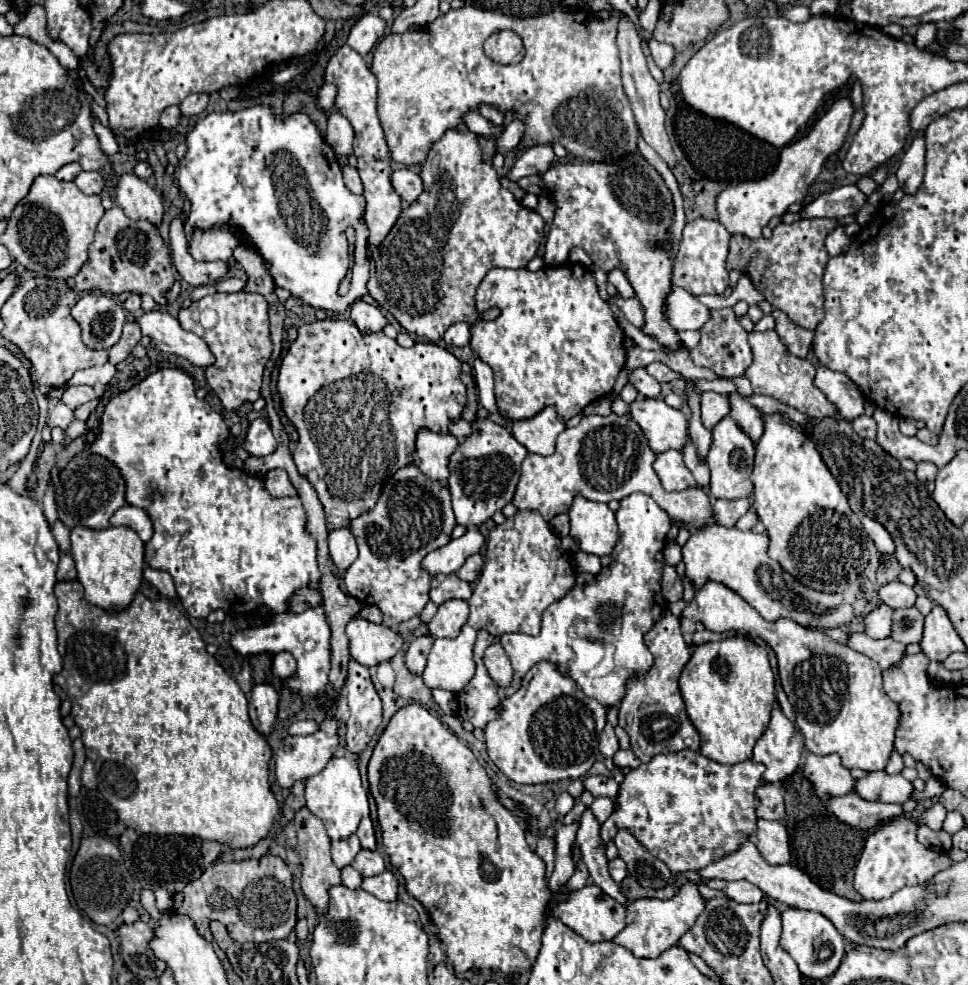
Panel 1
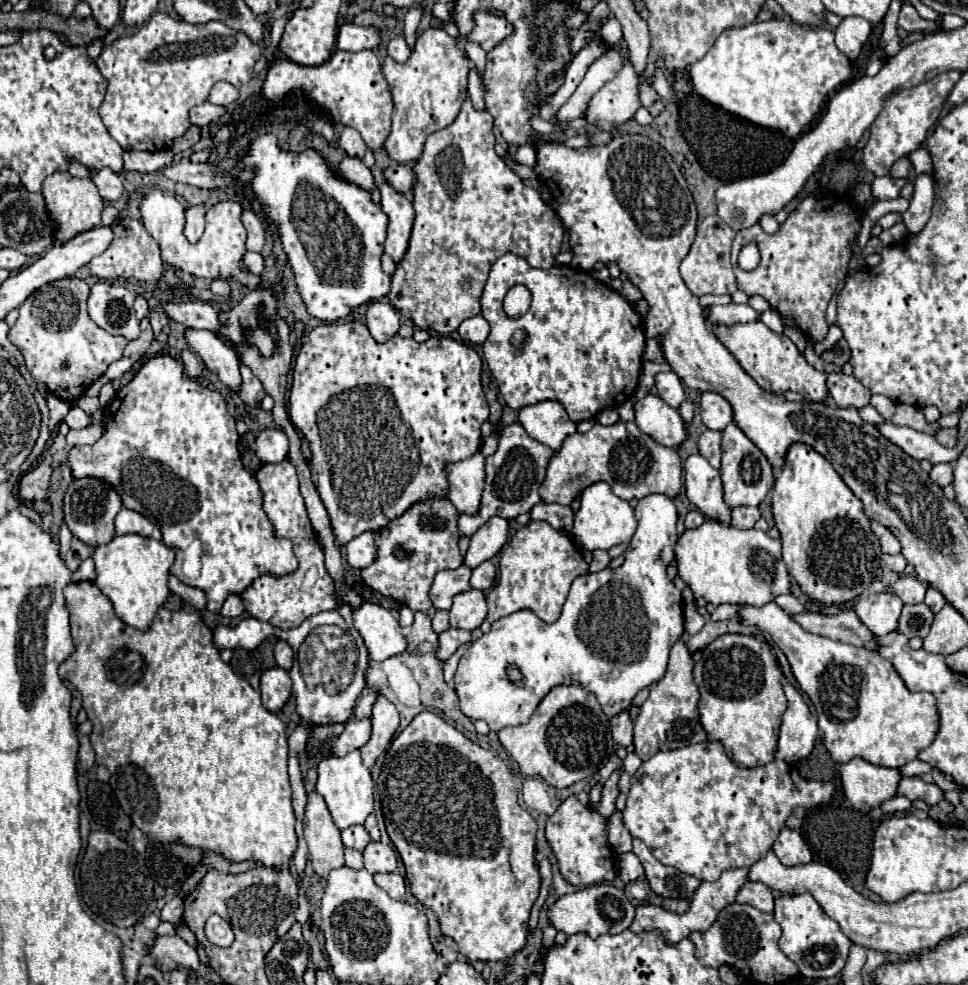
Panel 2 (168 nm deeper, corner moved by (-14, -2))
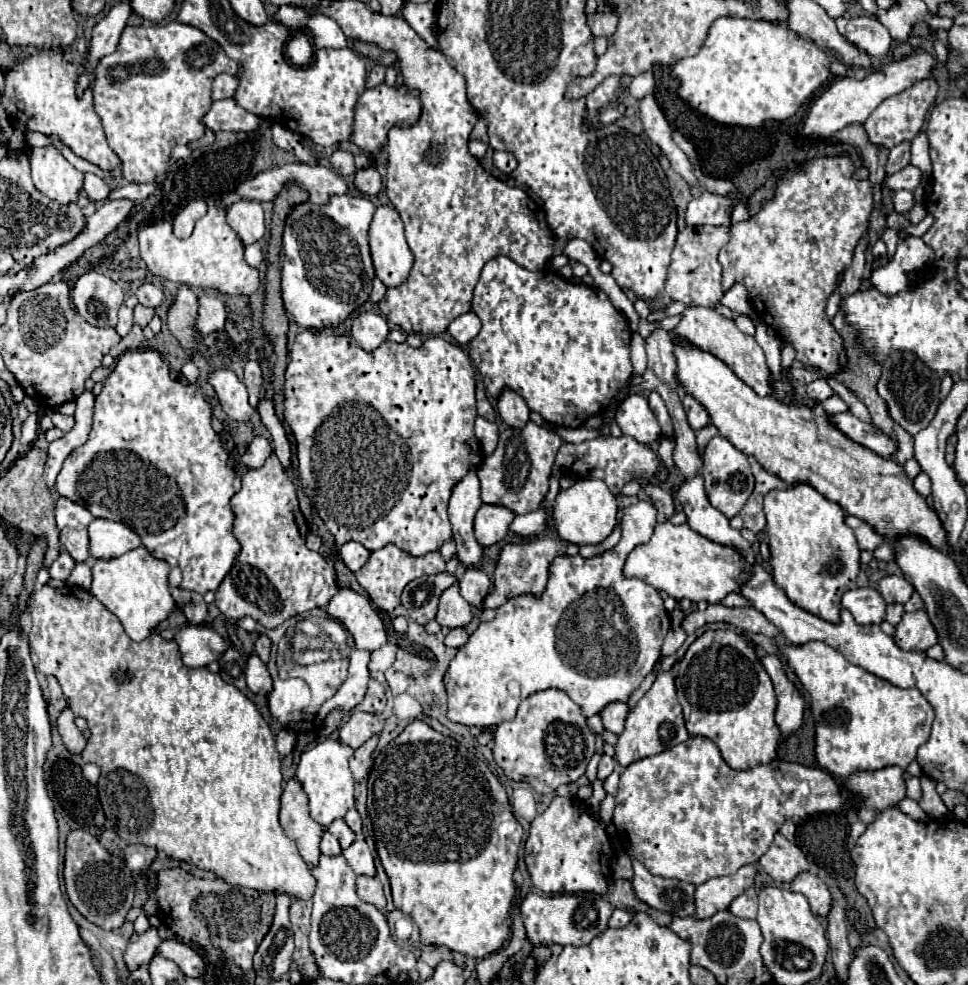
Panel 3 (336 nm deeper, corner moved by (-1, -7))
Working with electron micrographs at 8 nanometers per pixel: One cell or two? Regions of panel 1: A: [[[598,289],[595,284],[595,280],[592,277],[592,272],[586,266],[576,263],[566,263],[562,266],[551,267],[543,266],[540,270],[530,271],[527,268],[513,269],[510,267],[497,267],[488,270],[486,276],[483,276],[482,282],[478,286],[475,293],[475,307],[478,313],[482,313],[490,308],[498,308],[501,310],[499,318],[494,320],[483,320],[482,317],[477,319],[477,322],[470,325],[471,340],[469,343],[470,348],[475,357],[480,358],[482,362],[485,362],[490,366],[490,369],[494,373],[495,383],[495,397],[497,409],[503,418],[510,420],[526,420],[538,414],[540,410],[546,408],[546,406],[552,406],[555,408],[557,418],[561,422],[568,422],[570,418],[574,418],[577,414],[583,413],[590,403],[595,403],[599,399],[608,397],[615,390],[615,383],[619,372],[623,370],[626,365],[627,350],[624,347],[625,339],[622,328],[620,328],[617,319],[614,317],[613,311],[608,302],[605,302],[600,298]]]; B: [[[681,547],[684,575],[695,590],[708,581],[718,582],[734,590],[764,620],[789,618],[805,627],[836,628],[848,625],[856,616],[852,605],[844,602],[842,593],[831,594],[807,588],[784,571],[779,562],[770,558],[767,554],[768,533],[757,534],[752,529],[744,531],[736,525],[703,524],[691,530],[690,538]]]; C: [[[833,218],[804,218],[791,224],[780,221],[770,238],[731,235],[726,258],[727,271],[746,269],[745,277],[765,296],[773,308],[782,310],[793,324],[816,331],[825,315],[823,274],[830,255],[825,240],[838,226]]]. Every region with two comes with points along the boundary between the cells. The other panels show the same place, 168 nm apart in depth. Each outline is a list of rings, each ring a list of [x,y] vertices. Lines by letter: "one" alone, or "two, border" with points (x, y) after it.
A: one
B: one
C: one

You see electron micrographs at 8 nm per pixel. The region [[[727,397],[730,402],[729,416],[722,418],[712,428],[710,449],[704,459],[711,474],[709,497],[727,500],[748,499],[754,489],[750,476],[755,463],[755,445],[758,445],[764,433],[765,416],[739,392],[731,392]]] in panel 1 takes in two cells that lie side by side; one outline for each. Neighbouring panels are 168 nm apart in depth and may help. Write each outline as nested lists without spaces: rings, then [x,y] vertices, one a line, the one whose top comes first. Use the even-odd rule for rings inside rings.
[[[731,392],[727,395],[730,402],[729,417],[738,424],[738,427],[749,436],[755,445],[758,445],[762,433],[764,433],[764,417],[761,410],[751,404],[750,400],[739,392]]]
[[[729,416],[722,418],[711,430],[710,449],[704,459],[709,466],[709,497],[736,500],[747,498],[753,493],[750,480],[755,463],[755,444]]]

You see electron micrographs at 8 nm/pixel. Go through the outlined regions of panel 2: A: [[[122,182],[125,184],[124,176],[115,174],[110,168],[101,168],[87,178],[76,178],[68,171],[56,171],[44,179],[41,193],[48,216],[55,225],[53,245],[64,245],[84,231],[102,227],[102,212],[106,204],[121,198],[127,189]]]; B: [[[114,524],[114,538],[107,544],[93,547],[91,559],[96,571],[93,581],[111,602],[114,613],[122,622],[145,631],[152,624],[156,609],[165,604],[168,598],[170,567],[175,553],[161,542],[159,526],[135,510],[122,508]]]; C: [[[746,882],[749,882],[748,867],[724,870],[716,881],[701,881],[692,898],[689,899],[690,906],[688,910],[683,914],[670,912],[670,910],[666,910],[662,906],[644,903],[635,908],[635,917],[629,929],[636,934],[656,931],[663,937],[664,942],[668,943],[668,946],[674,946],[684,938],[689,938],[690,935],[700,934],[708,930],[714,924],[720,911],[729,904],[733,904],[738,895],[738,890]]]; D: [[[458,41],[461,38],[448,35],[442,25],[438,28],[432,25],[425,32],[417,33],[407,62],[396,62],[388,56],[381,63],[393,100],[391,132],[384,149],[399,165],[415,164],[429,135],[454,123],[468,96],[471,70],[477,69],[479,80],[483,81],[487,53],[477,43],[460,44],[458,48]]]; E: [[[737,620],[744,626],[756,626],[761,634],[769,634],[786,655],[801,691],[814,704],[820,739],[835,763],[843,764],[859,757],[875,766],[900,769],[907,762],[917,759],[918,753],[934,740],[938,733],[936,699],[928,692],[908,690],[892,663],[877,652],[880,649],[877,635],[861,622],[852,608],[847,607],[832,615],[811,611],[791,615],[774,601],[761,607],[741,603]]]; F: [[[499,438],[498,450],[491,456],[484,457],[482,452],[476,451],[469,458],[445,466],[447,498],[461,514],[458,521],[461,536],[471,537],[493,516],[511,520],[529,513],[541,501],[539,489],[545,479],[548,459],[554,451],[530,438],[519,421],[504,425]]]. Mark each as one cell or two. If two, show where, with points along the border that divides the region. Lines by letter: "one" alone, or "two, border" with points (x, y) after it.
A: two, border (91, 177), (91, 181), (99, 196), (106, 203)
B: two, border (116, 535), (130, 532), (139, 533), (160, 541)
C: one
D: two, border (463, 46), (462, 48), (474, 62), (475, 68)
E: two, border (792, 615), (807, 631), (876, 651)
F: two, border (485, 457), (484, 484), (477, 509), (473, 513), (464, 512), (461, 515)

